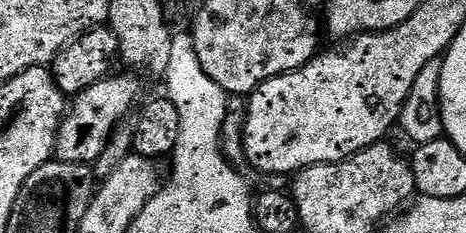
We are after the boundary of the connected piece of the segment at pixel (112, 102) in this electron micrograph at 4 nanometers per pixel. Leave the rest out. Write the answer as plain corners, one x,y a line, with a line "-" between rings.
120,74
100,80
92,84
92,88
84,88
84,92
73,95
66,115
56,136
54,158
59,162
97,163
104,148
114,137
115,130
123,125
122,122
135,109
134,101
138,98
138,82
130,74

